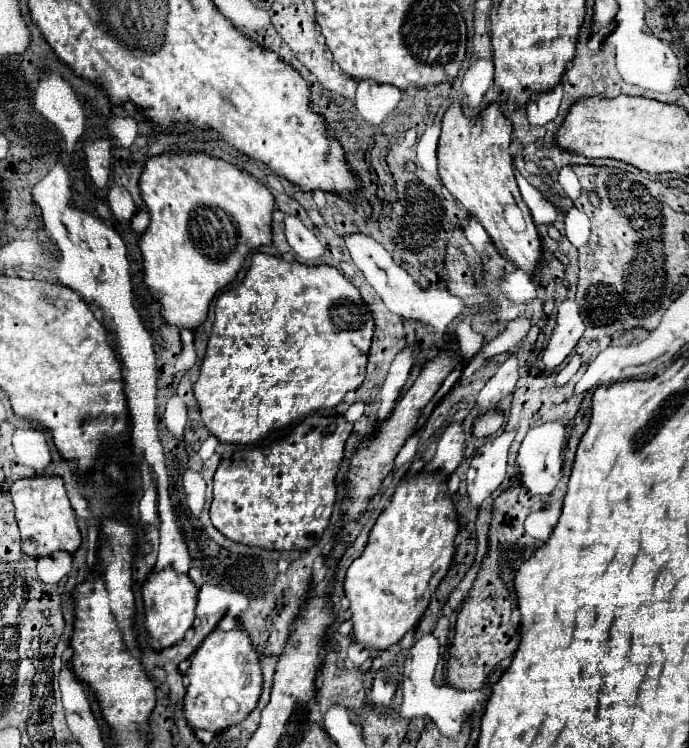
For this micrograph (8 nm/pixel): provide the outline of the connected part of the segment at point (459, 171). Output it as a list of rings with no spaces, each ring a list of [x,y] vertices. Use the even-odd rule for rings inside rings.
[[[451,104],[441,122],[441,136],[437,148],[439,176],[451,196],[467,210],[471,218],[475,218],[485,228],[491,242],[505,250],[507,260],[511,260],[525,274],[535,276],[541,258],[541,242],[515,182],[509,144],[511,122],[501,114],[497,104],[489,104],[487,110],[473,120],[461,114],[459,104]],[[507,206],[519,206],[523,222],[521,228],[513,228],[505,220]]]

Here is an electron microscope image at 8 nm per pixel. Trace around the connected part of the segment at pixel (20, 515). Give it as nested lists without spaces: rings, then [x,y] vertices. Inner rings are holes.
[[[59,476],[21,478],[11,486],[11,496],[15,504],[15,518],[21,530],[23,554],[33,556],[33,558],[43,558],[55,552],[73,554],[79,548],[81,532],[77,528],[77,520],[69,504],[69,496]]]

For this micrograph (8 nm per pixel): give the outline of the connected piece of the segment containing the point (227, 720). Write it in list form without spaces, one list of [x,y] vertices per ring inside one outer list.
[[[233,628],[229,632],[213,630],[191,658],[187,678],[189,686],[183,698],[183,716],[193,730],[203,728],[211,732],[221,732],[243,722],[257,706],[263,684],[257,652],[253,652],[249,636],[245,636],[241,628]]]

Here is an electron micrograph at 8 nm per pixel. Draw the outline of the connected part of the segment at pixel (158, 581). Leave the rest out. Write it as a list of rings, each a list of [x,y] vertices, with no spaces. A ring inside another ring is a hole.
[[[169,568],[151,574],[143,584],[143,608],[145,608],[143,626],[147,634],[159,640],[163,646],[175,646],[185,638],[185,632],[191,628],[195,620],[195,604],[197,604],[197,588],[193,586],[187,574],[177,574]]]

